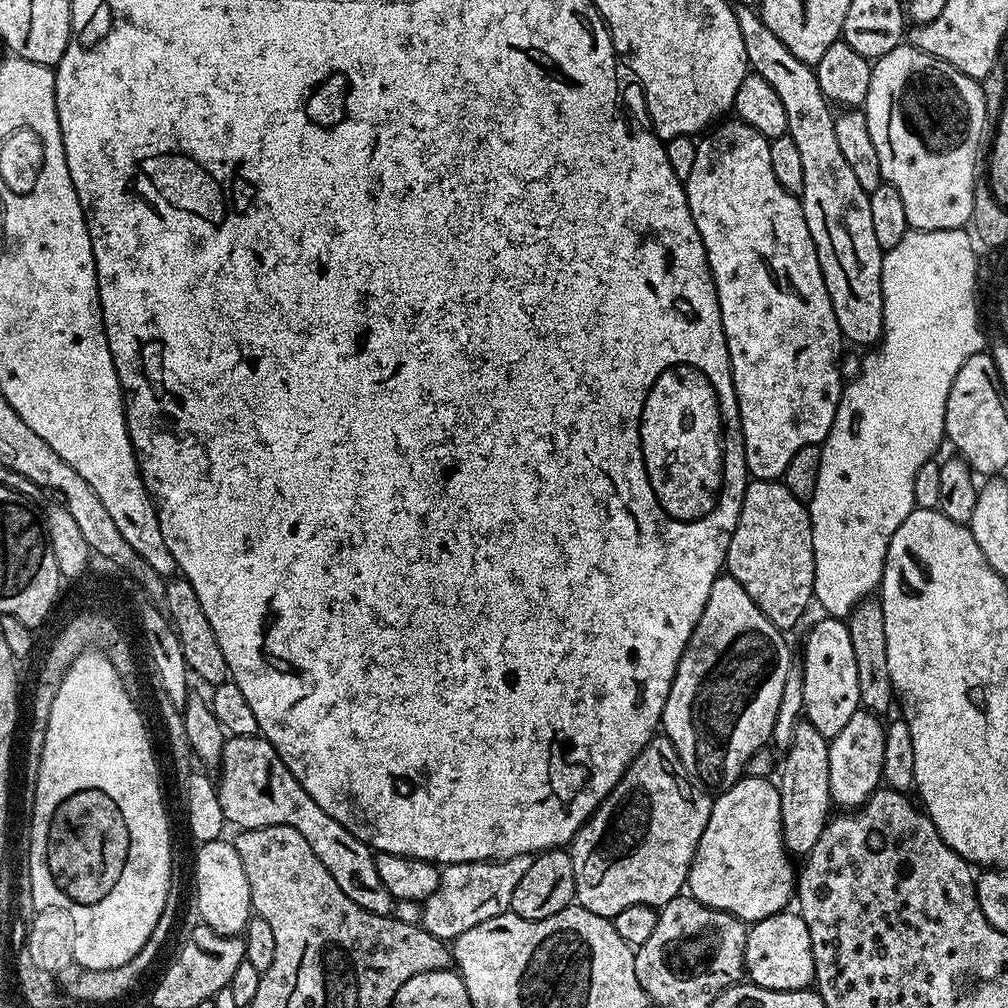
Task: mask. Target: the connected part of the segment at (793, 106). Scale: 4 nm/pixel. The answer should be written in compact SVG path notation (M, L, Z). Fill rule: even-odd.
M740 3L735 5L735 10L738 30L742 30L742 42L746 45L749 69L757 72L762 78L766 78L766 82L774 86L778 99L782 101L782 106L786 106L787 136L794 138L794 146L798 146L802 158L803 181L799 195L804 205L806 226L810 230L810 238L816 247L822 278L830 294L830 306L834 310L834 318L840 327L840 335L847 343L849 340L852 344L875 345L884 334L882 262L885 251L880 248L877 239L874 238L869 193L864 192L862 186L858 186L858 178L854 178L854 173L850 171L842 149L838 146L838 138L834 134L836 116L833 105L822 94L815 71L798 58L794 58L794 54L790 54L786 46L782 46L782 41L767 28L766 22L762 22L759 11Z

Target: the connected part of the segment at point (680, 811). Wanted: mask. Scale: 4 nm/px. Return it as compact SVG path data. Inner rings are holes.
M663 734L653 736L652 741L636 755L634 762L630 762L630 766L622 774L618 786L614 786L612 793L596 807L594 814L576 831L576 837L572 839L570 851L574 862L575 903L581 908L590 910L590 914L611 918L618 914L618 910L626 910L626 906L645 904L659 910L664 907L666 902L670 902L670 898L681 895L685 891L688 882L688 871L694 862L694 854L698 850L698 842L702 842L702 830L706 830L706 822L710 822L712 802L713 797L686 770L682 758L678 758L678 750L674 750L674 742L670 742L667 736Z

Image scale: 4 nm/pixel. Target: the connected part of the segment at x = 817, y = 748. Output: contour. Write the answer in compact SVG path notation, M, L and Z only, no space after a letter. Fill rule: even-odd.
M801 719L800 723L794 726L794 738L790 738L778 768L784 843L789 853L796 858L807 857L808 852L814 850L814 842L822 838L822 830L828 825L830 813L834 808L830 794L828 742L829 737L818 734L818 730L814 730L808 719Z

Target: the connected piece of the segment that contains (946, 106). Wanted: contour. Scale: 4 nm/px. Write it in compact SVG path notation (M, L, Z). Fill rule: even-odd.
M901 42L897 48L890 50L890 54L881 56L873 63L870 90L864 99L862 111L866 118L866 126L870 126L870 138L874 141L874 150L878 150L878 166L882 166L881 181L898 190L899 197L902 198L903 209L906 210L906 222L909 229L918 232L954 230L955 228L964 228L971 221L974 210L974 154L982 151L980 139L984 136L984 123L987 120L989 123L990 120L988 104L984 101L984 92L980 88L983 88L981 81L972 80L966 74L954 70L954 66L912 47L908 42Z

